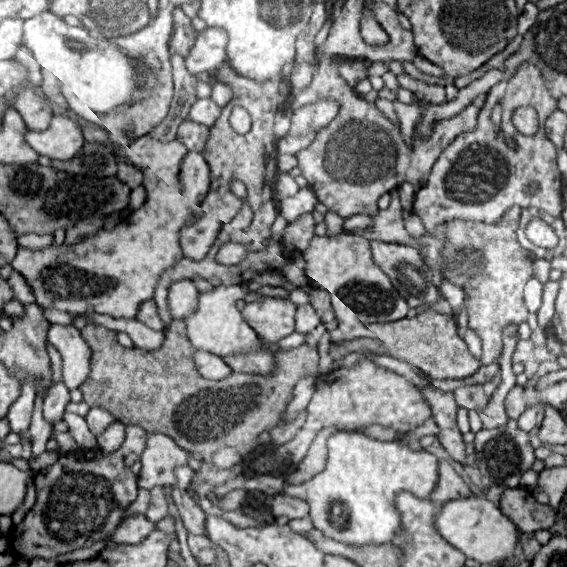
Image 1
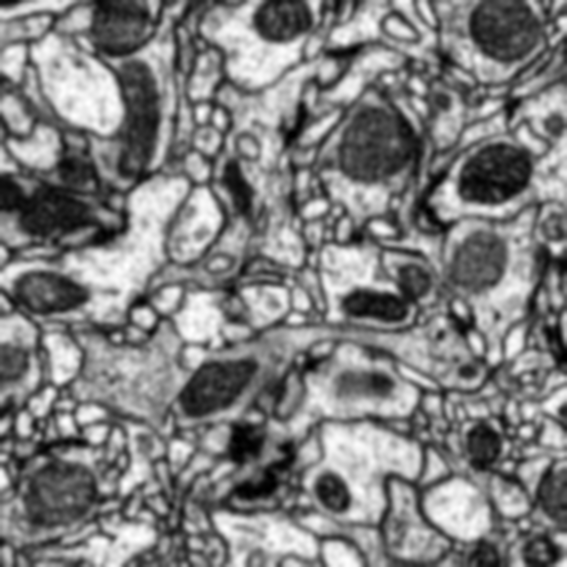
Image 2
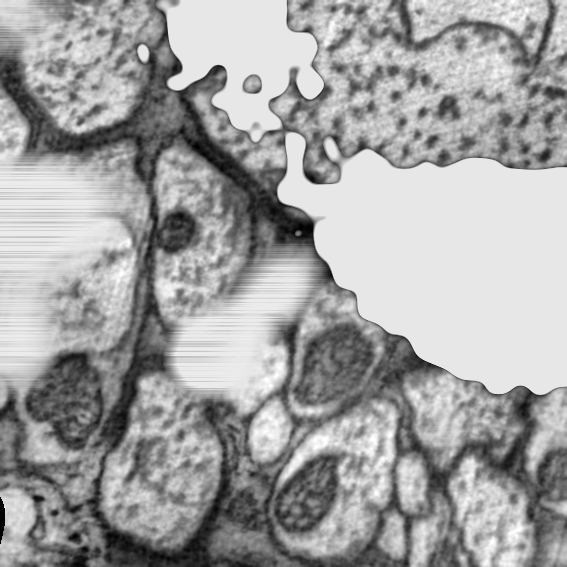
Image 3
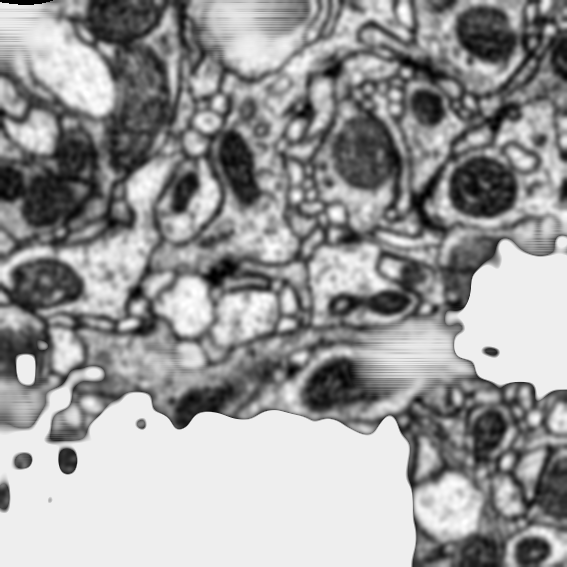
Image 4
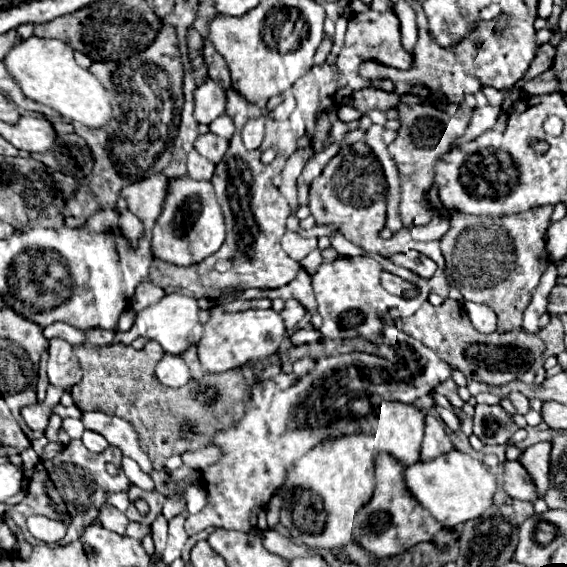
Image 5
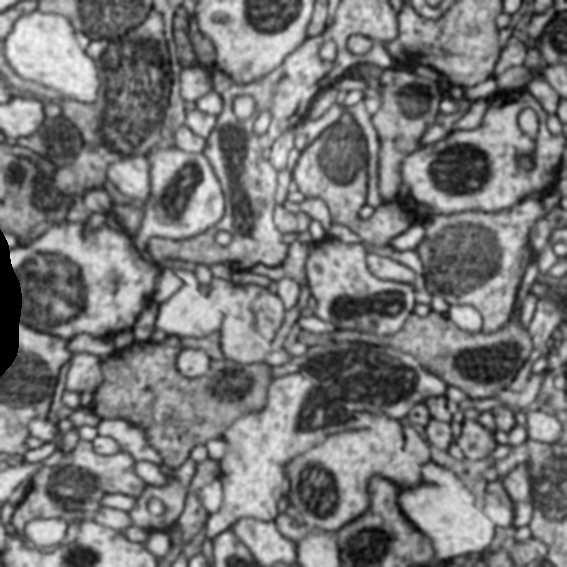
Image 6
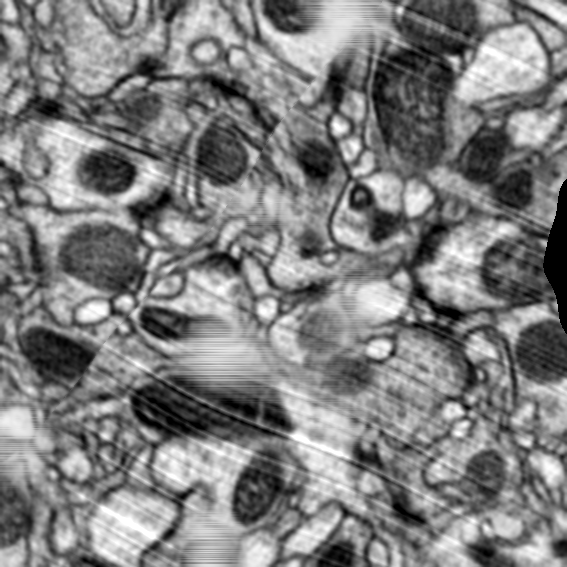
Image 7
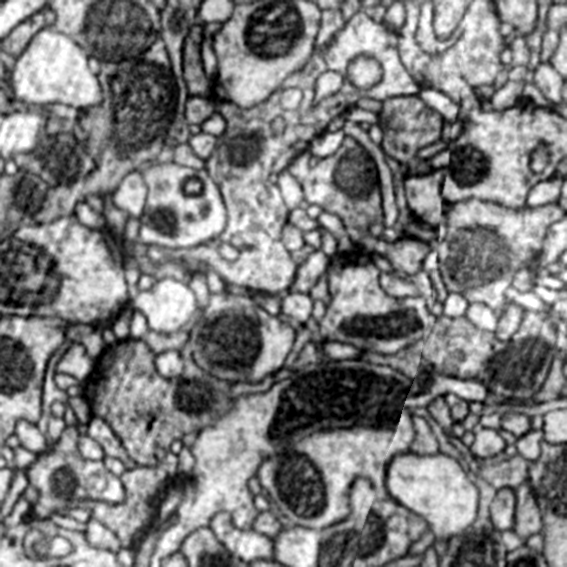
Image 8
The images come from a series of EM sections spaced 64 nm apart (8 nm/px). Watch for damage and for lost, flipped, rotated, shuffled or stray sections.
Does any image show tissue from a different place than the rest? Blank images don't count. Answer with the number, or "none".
3

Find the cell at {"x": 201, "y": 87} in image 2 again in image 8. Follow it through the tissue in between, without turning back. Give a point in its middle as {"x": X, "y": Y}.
{"x": 198, "y": 110}

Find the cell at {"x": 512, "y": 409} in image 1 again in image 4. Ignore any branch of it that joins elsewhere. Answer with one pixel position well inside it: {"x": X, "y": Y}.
{"x": 525, "y": 396}

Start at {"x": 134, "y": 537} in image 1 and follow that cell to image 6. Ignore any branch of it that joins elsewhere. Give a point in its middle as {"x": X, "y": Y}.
{"x": 116, "y": 519}

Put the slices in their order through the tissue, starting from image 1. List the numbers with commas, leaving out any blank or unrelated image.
1, 2, 4, 5, 6, 7, 8

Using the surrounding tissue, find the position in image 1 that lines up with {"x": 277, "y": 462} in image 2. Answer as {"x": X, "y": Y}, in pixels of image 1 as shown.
{"x": 278, "y": 478}

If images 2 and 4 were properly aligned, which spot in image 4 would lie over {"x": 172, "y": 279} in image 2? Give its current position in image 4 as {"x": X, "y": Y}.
{"x": 169, "y": 264}

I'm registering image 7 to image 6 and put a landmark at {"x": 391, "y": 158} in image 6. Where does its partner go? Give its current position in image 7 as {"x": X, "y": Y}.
{"x": 170, "y": 161}

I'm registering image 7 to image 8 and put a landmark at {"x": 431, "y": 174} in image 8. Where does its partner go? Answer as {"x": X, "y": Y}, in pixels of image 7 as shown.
{"x": 144, "y": 155}

